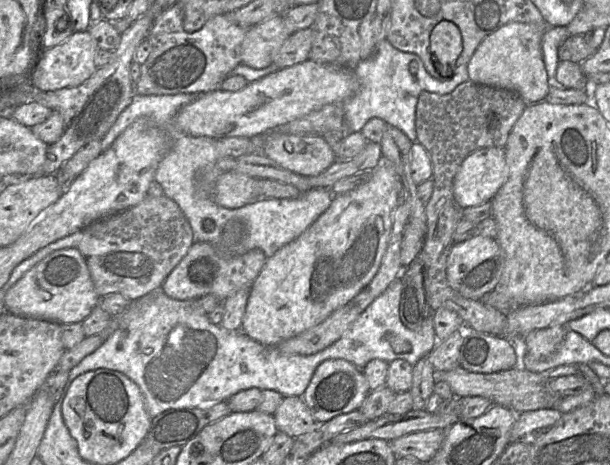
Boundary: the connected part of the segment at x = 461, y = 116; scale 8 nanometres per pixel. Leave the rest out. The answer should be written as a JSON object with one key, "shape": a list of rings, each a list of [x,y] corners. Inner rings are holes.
{"shape":[[[471,80],[457,86],[451,93],[440,95],[422,92],[416,105],[417,141],[427,151],[432,163],[433,192],[425,205],[427,234],[422,250],[417,255],[424,268],[424,289],[426,300],[432,311],[445,308],[456,312],[464,323],[464,329],[477,330],[496,336],[506,337],[506,313],[501,312],[482,300],[464,298],[449,285],[446,275],[446,264],[453,245],[453,234],[458,223],[464,218],[463,209],[457,204],[453,195],[454,177],[464,159],[474,150],[487,147],[504,148],[511,129],[528,105],[517,93],[493,86],[480,85]]]}

